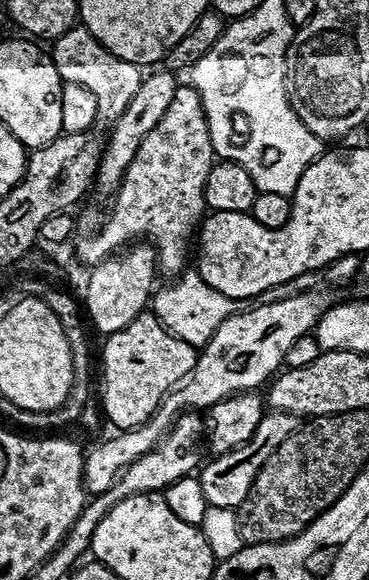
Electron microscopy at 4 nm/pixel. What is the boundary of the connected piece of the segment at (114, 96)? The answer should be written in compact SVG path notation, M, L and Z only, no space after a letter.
M75 25L65 35L60 36L51 44L50 52L52 62L64 84L77 83L94 95L98 103L96 122L99 126L110 127L116 122L141 86L144 76L141 66L106 51L106 47L98 43L93 33L83 25Z

